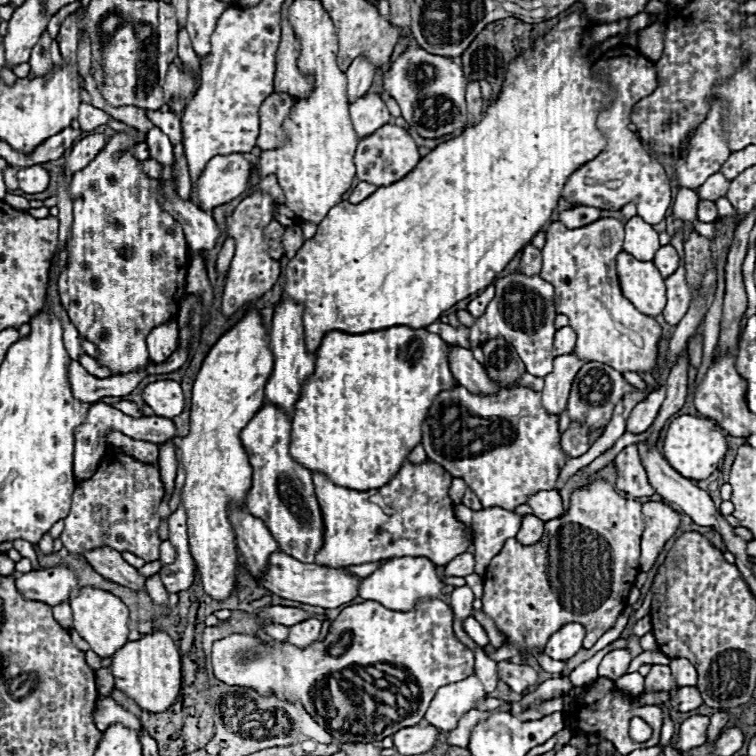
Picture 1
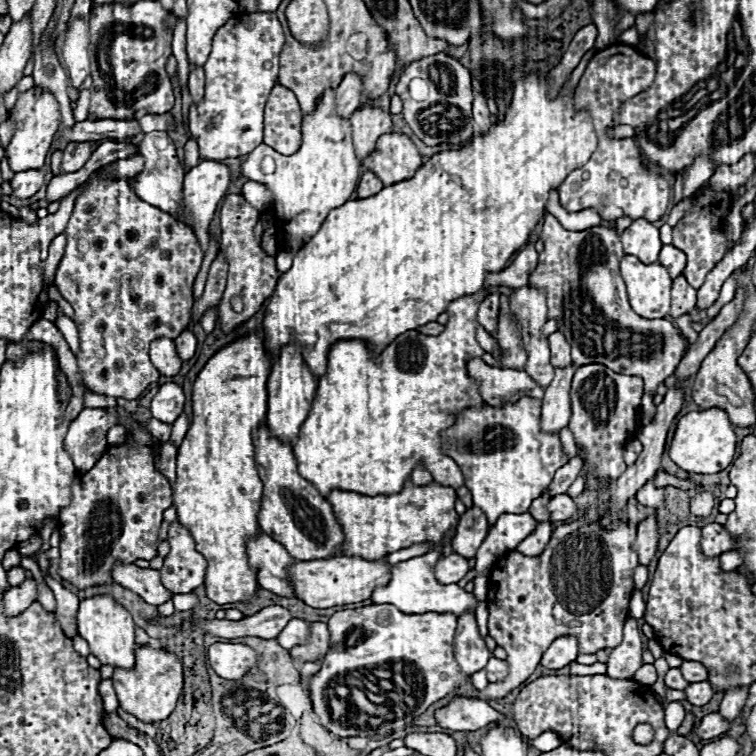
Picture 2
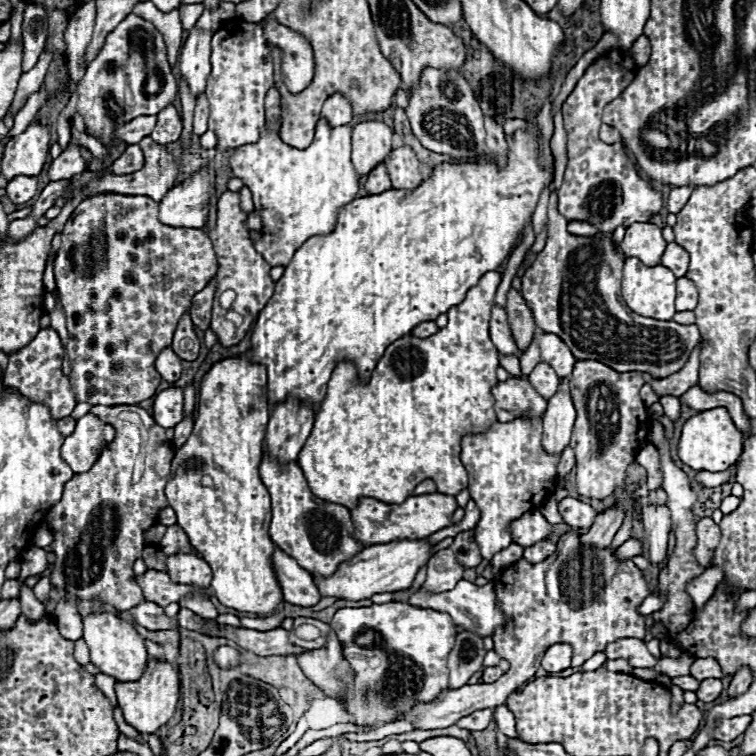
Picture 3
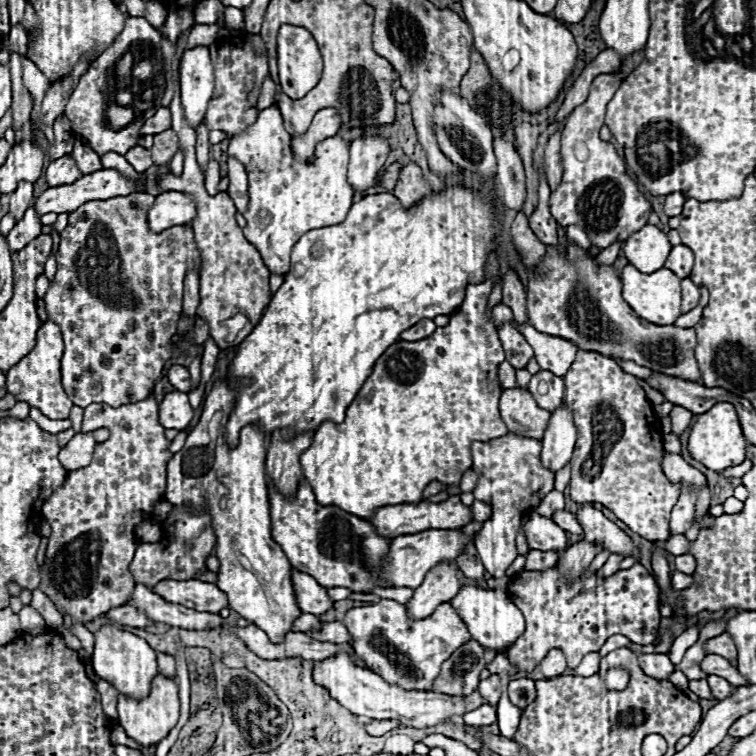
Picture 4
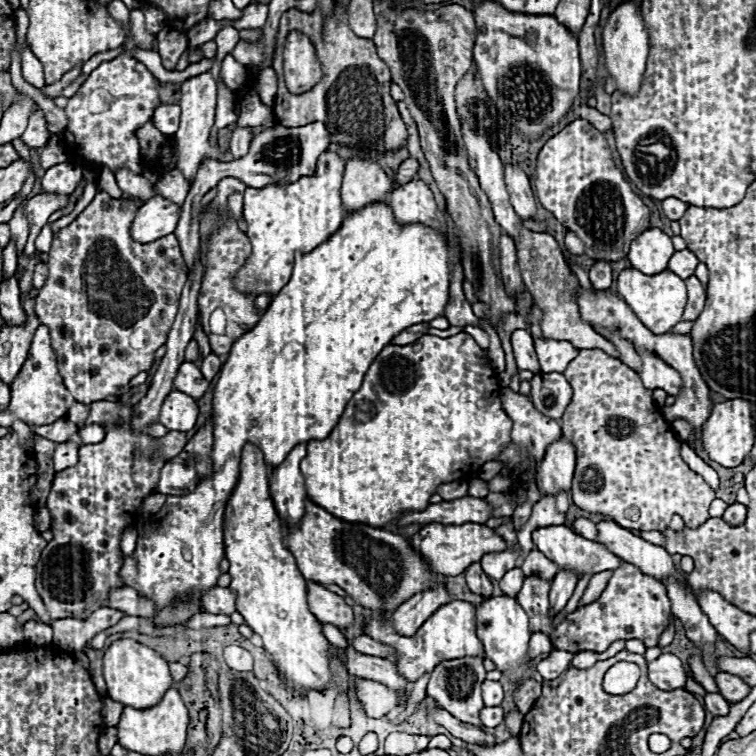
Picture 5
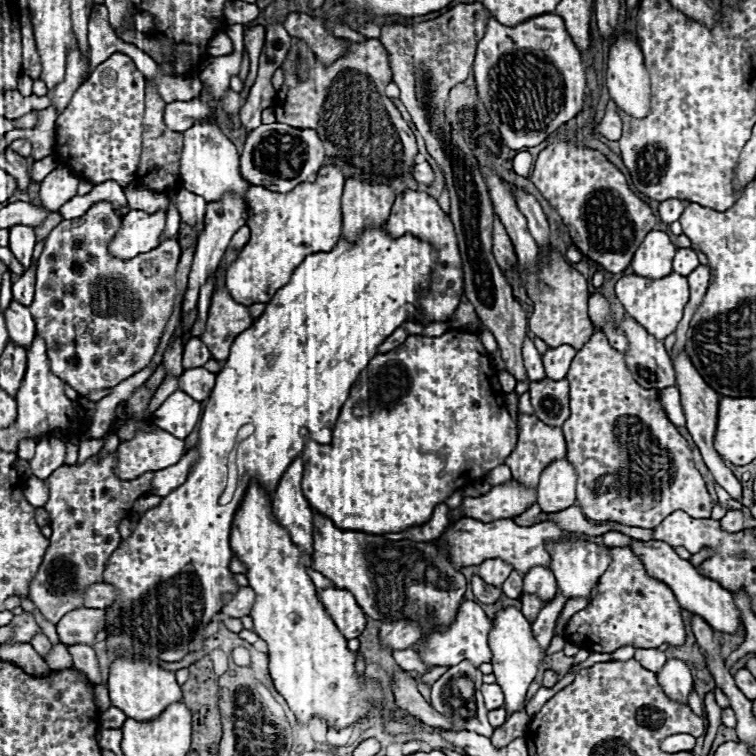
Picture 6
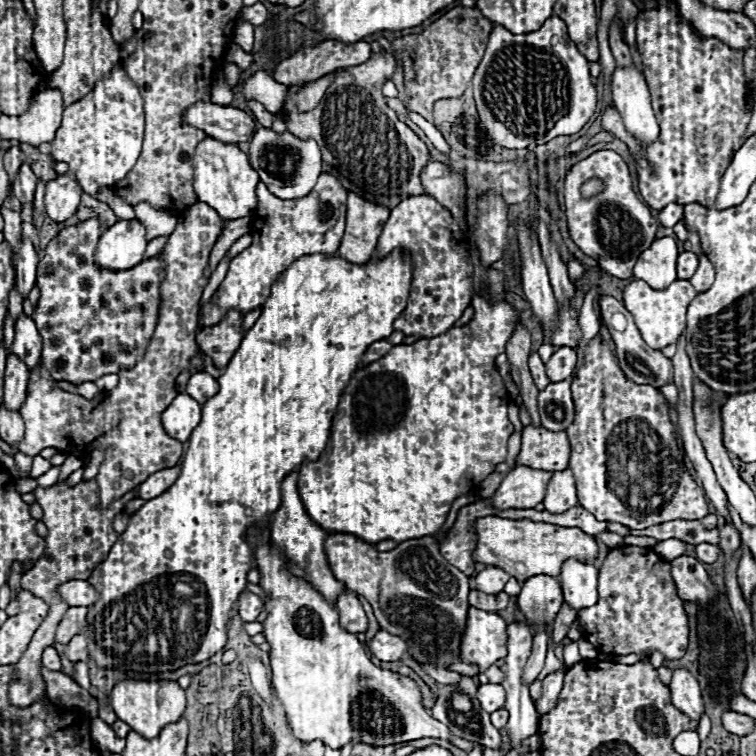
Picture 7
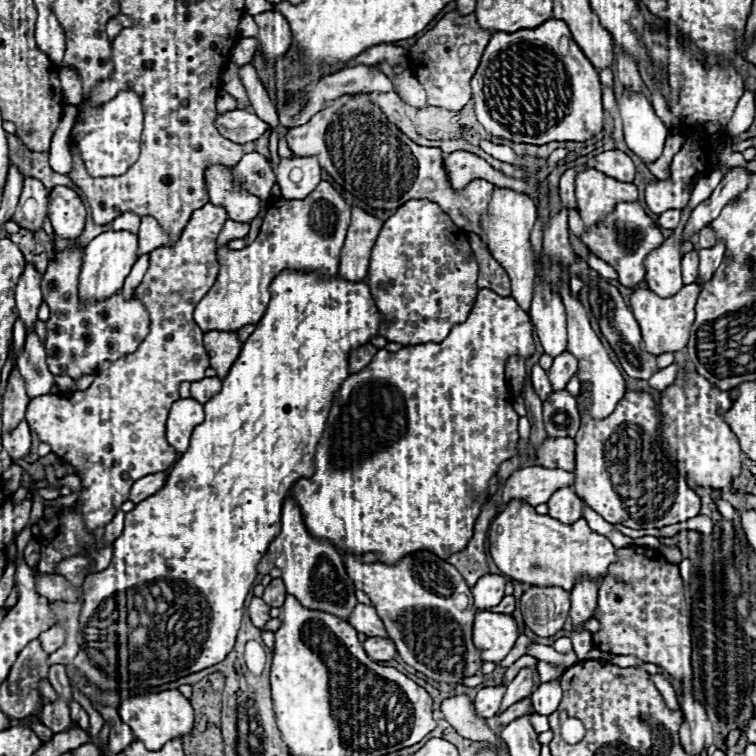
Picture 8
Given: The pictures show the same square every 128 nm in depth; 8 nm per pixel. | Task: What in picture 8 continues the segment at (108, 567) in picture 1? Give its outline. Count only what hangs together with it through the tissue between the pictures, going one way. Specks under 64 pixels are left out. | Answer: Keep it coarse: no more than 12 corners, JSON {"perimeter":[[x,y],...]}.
{"perimeter":[[254,596],[248,612],[252,624],[264,630],[270,606]]}

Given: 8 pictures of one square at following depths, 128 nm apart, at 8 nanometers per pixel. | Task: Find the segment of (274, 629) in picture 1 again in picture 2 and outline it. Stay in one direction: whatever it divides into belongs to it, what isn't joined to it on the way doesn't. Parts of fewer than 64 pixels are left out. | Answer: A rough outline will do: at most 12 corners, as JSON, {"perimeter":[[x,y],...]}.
{"perimeter":[[292,618],[278,642],[286,650],[306,644],[310,622]]}

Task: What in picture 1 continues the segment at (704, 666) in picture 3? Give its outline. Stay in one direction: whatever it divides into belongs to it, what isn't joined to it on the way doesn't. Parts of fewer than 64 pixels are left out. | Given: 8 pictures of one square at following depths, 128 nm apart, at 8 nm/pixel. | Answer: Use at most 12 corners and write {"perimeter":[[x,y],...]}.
{"perimeter":[[676,658],[670,662],[678,686],[698,682],[696,668]]}

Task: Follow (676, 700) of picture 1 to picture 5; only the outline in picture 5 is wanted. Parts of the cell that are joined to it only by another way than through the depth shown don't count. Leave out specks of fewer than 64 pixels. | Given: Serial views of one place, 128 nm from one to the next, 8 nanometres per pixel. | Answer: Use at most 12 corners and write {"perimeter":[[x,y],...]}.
{"perimeter":[[720,672],[720,694],[740,702],[752,690],[740,676]]}

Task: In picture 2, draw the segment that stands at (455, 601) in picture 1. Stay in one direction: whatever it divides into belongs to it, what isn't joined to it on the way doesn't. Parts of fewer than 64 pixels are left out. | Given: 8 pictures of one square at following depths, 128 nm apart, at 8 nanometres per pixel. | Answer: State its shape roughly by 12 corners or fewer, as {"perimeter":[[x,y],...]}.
{"perimeter":[[474,614],[458,618],[454,656],[466,676],[492,656]]}

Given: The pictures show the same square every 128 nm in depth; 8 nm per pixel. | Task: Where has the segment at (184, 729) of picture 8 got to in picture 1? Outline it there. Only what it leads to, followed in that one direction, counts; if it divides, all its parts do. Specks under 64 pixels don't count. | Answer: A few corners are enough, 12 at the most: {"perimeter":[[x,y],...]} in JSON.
{"perimeter":[[100,588],[70,598],[74,630],[100,658],[128,642],[128,608]]}

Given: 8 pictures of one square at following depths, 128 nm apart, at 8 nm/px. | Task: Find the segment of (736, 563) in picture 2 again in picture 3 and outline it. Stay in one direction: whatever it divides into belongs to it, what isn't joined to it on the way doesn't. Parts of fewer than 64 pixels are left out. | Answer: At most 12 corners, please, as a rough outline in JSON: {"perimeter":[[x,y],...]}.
{"perimeter":[[719,566],[706,568],[687,584],[686,591],[696,610],[722,581]]}

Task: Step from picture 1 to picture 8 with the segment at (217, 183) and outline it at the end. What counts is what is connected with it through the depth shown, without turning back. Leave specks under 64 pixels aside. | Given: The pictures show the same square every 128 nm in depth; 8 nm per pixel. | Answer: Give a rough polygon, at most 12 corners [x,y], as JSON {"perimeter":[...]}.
{"perimeter":[[130,232],[96,236],[82,256],[84,304],[122,290],[136,262]]}

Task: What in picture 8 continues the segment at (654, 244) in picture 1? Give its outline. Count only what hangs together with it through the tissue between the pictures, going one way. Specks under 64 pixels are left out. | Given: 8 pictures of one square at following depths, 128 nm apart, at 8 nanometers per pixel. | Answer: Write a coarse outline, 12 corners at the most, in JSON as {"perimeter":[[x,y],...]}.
{"perimeter":[[672,234],[646,266],[650,290],[662,298],[680,292],[680,250]]}

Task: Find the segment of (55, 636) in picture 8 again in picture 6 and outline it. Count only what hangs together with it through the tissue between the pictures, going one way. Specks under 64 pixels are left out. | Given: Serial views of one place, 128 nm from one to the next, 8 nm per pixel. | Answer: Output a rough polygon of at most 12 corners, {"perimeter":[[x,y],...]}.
{"perimeter":[[76,608],[58,624],[66,646],[94,644],[104,610]]}

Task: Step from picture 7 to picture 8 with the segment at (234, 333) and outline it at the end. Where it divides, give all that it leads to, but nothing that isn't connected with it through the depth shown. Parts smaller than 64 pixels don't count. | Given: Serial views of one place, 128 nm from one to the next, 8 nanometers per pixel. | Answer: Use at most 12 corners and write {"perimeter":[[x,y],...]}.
{"perimeter":[[208,332],[210,366],[224,380],[242,350],[234,332]]}

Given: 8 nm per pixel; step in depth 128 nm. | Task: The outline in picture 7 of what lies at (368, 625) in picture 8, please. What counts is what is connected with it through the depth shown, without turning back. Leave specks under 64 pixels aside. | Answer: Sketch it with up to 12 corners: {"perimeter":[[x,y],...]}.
{"perimeter":[[344,592],[336,610],[346,632],[368,630],[368,618],[354,594]]}

